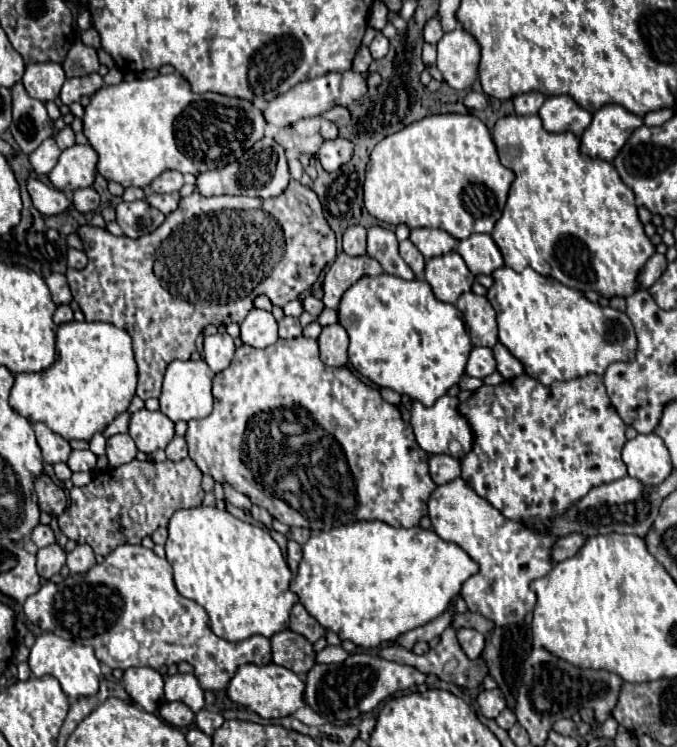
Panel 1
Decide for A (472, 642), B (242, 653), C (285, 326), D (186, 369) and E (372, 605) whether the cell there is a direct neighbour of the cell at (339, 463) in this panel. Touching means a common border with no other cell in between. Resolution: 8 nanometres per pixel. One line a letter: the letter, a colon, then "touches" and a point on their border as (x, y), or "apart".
A: apart
B: apart
C: touches (290, 338)
D: touches (213, 402)
E: touches (368, 520)

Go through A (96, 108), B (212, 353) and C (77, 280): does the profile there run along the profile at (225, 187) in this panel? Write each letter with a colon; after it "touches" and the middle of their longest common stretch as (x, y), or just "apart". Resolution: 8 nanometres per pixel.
A: touches (232, 161)
B: apart
C: touches (244, 195)

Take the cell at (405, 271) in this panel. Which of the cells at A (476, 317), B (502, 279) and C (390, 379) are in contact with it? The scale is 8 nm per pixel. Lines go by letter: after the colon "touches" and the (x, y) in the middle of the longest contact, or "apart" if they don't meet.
A: apart
B: apart
C: touches (399, 276)

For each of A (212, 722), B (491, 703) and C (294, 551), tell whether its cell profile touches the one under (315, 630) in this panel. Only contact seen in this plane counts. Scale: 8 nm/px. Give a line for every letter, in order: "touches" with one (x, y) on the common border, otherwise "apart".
A: apart
B: apart
C: apart

